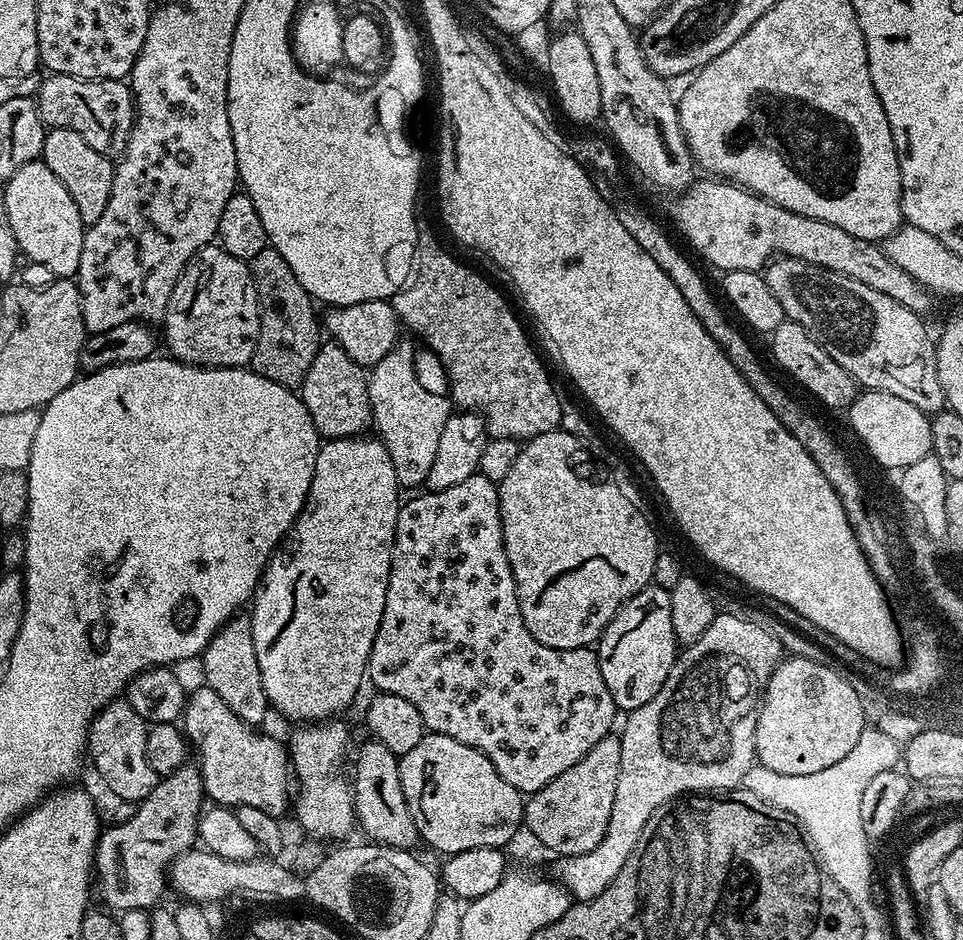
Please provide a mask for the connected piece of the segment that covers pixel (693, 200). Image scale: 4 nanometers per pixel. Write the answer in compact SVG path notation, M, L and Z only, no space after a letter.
M720 178L697 179L689 188L684 189L675 197L676 205L672 208L672 216L680 227L680 232L692 243L692 248L704 260L709 260L721 273L734 270L750 270L760 272L773 258L789 256L819 268L829 268L843 276L862 282L862 286L870 286L870 290L878 290L878 294L886 294L886 298L894 298L894 302L902 302L906 310L914 310L928 314L934 303L934 297L918 278L910 278L902 266L898 266L885 254L879 243L854 238L854 234L846 234L846 230L838 230L838 226L830 226L830 222L818 222L814 218L806 218L802 214L794 214L777 204L771 204L740 187L735 182L725 182Z

